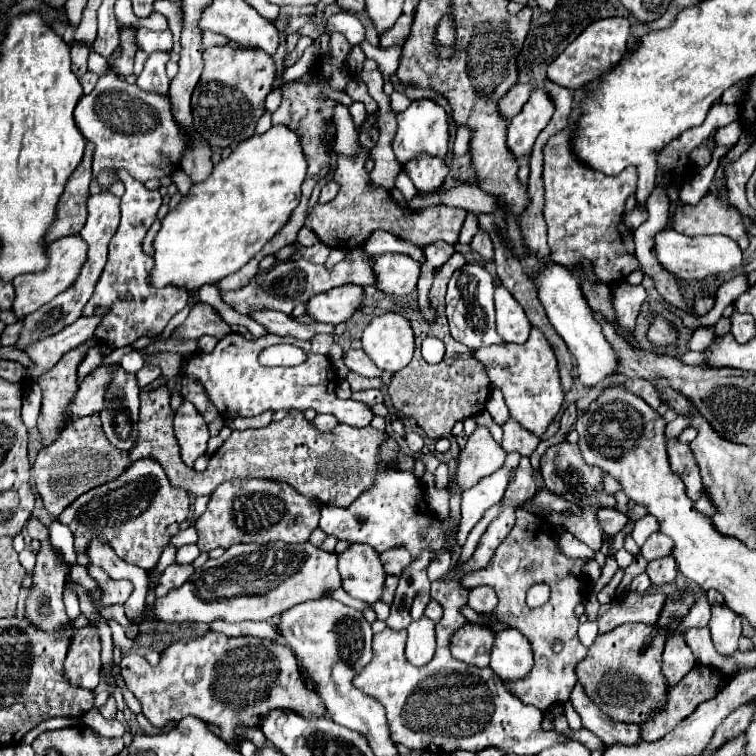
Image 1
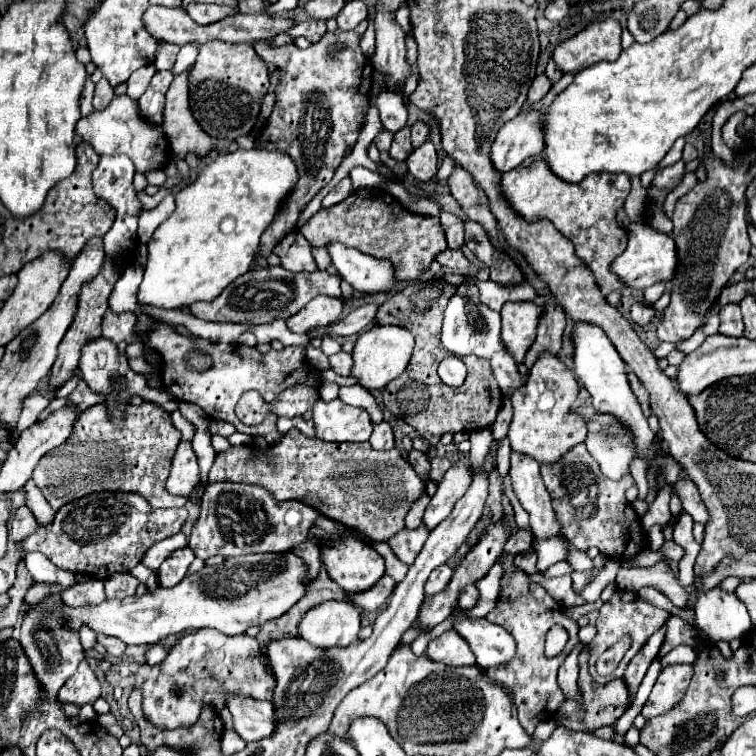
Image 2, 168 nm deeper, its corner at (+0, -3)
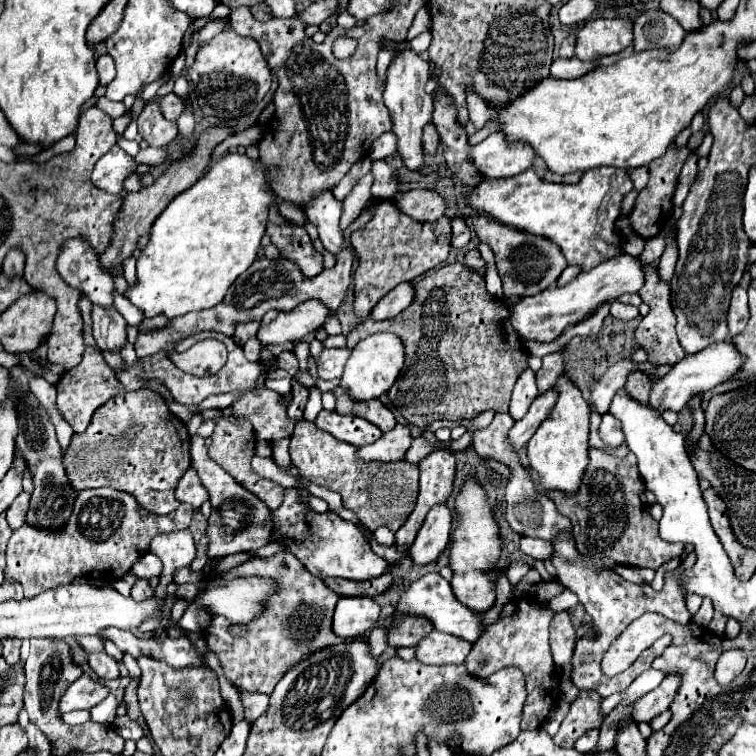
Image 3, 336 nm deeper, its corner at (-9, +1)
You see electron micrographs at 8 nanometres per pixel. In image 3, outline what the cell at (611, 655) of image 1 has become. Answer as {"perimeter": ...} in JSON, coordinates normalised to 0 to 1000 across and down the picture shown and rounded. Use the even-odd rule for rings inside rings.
{"perimeter":[[[769,913],[763,926],[755,929],[755,939],[747,947],[739,968],[731,974],[734,987],[758,989],[761,979],[769,976],[776,966],[792,963],[798,947],[792,944],[795,921],[787,913]]]}

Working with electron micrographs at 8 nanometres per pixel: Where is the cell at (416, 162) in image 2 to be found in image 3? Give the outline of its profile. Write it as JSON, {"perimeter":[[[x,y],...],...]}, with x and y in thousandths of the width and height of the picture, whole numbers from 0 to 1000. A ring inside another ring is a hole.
{"perimeter":[[[570,161],[562,167],[557,185],[560,185],[560,201],[567,204],[567,206],[573,206],[575,198],[578,198],[578,193],[581,193],[581,177],[578,177],[578,172],[575,172],[575,167]]]}

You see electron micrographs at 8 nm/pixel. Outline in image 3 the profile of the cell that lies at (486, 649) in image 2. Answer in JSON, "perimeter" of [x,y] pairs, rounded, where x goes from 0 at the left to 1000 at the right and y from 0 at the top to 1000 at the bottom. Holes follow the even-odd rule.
{"perimeter":[[[578,757],[573,759],[562,759],[560,765],[554,765],[552,770],[546,770],[538,783],[528,791],[525,796],[525,807],[536,815],[554,815],[567,820],[581,836],[591,836],[599,839],[604,844],[612,844],[618,849],[628,849],[636,839],[639,839],[639,828],[636,828],[636,812],[626,812],[620,804],[615,804],[597,783],[597,775],[589,765],[583,765]]]}

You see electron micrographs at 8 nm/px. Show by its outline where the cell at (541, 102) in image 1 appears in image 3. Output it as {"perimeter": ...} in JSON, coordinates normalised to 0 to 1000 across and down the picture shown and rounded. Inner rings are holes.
{"perimeter":[[[652,175],[636,190],[626,193],[620,204],[623,217],[642,238],[684,233],[702,222],[705,209],[708,209],[708,201],[702,198],[702,193],[694,193],[694,190],[676,193],[663,175],[660,177]]]}

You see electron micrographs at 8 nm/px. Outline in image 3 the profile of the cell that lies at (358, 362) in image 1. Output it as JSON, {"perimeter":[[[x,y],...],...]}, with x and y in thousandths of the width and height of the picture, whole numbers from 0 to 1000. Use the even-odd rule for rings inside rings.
{"perimeter":[[[427,460],[427,466],[422,468],[422,476],[419,476],[422,500],[425,503],[451,500],[462,468],[464,468],[464,463],[459,463],[459,460],[438,460],[438,463]]]}

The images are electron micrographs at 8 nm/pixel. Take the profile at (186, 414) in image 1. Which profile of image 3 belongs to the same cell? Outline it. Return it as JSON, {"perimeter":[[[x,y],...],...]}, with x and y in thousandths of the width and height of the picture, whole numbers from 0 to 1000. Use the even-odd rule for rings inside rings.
{"perimeter":[[[250,619],[242,627],[242,632],[237,635],[237,643],[231,648],[231,659],[237,664],[253,667],[258,675],[263,675],[266,667],[276,661],[276,653],[274,653],[271,643],[263,638],[263,630],[261,630],[261,622],[258,619]]]}

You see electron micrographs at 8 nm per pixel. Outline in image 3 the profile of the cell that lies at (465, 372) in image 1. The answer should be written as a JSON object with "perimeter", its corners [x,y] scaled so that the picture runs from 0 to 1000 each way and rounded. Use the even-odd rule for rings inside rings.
{"perimeter":[[[597,347],[570,357],[565,365],[549,373],[546,402],[522,418],[520,423],[499,426],[493,421],[480,423],[459,442],[459,460],[467,460],[475,450],[493,439],[517,439],[533,450],[536,458],[536,484],[528,503],[512,519],[520,537],[533,548],[541,561],[565,566],[573,556],[615,556],[628,553],[642,542],[671,545],[676,516],[692,489],[700,487],[700,466],[689,458],[689,447],[679,439],[673,429],[673,410],[663,394],[649,392],[642,384],[642,368],[610,347]]]}

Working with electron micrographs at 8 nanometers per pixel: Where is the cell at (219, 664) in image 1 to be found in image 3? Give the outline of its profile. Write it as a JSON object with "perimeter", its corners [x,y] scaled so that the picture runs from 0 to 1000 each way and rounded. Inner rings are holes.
{"perimeter":[[[134,860],[134,862],[115,862],[112,873],[123,884],[123,889],[131,897],[136,897],[136,899],[149,899],[149,897],[157,894],[157,878],[139,860]]]}

